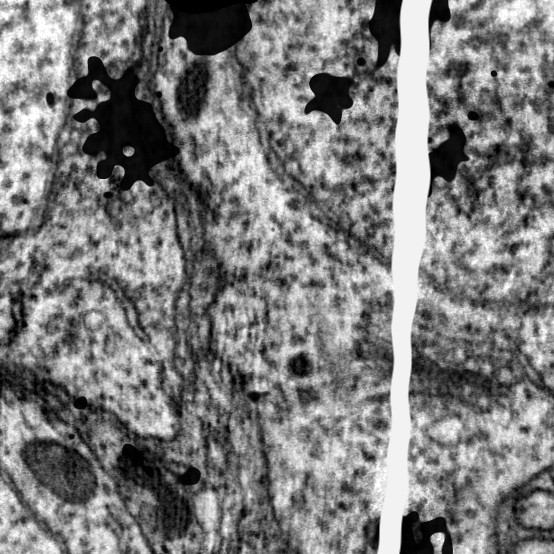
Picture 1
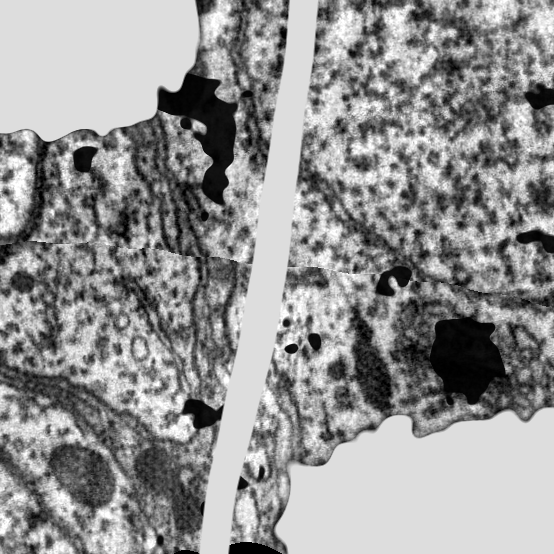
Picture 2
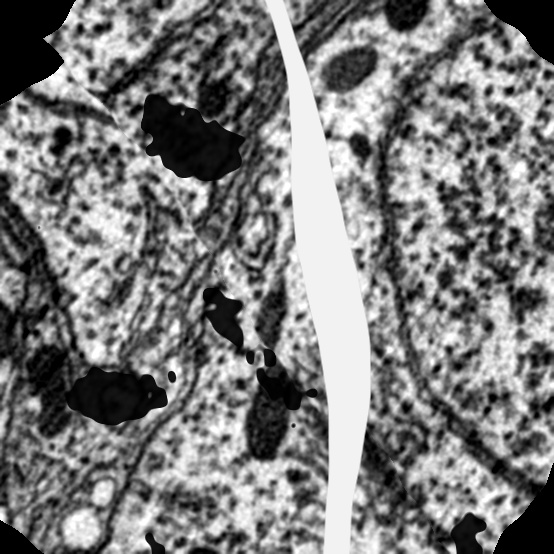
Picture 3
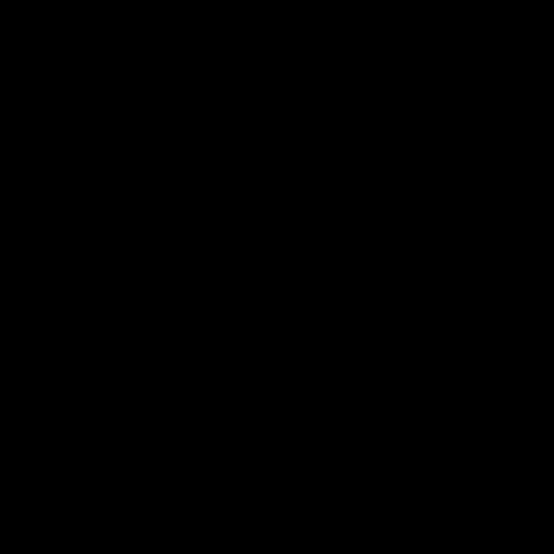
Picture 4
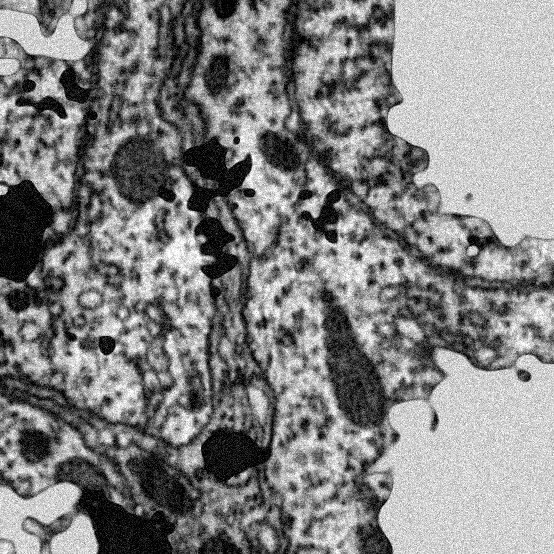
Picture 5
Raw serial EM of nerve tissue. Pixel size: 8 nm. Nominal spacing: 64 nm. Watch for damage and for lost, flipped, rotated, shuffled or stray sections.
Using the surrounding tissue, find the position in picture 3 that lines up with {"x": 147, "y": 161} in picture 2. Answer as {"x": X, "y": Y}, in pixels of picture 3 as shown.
{"x": 244, "y": 111}

